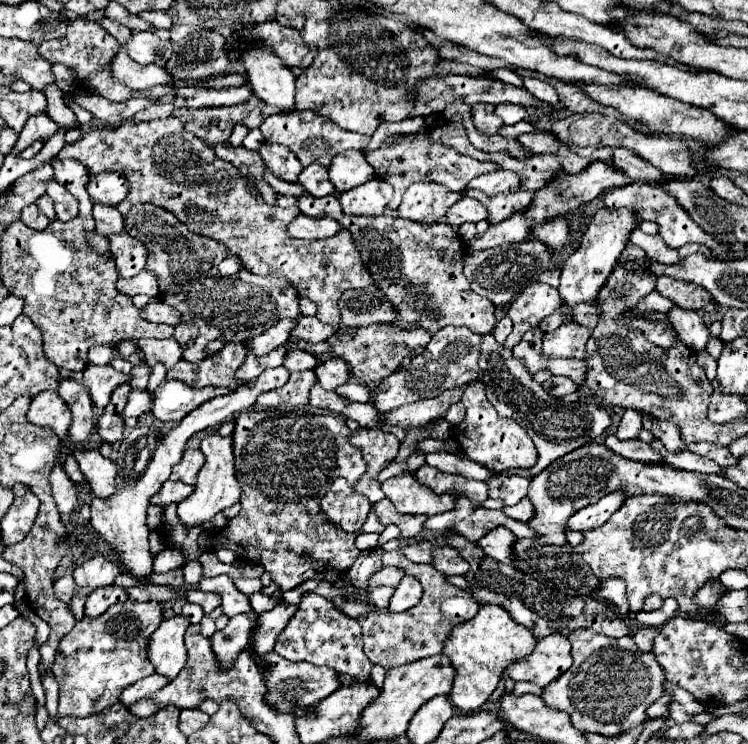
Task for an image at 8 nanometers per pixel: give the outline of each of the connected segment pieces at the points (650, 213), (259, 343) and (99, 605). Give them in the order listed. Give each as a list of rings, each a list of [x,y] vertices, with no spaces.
[[[630,183],[628,187],[616,187],[612,191],[608,191],[604,195],[604,203],[608,209],[632,209],[636,213],[638,219],[646,219],[646,221],[654,221],[660,229],[658,235],[664,239],[664,243],[672,249],[680,249],[686,243],[700,243],[706,245],[714,257],[724,257],[728,255],[728,247],[718,243],[716,239],[712,239],[712,235],[708,235],[704,229],[700,229],[692,217],[688,215],[688,211],[684,211],[680,207],[680,203],[676,203],[676,199],[672,199],[672,195],[668,195],[668,191],[664,191],[662,187],[654,187],[648,183]]]
[[[280,319],[280,323],[276,323],[274,327],[264,331],[262,335],[250,339],[246,343],[246,351],[252,355],[268,355],[268,351],[274,351],[276,347],[280,347],[288,341],[294,323],[296,323],[294,319]]]
[[[108,585],[108,587],[98,587],[88,595],[86,605],[84,605],[84,615],[86,617],[100,617],[110,605],[114,603],[124,603],[128,601],[128,593],[124,587],[118,585]]]

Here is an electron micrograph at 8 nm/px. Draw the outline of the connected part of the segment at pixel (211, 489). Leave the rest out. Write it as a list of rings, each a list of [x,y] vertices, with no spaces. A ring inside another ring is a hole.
[[[210,435],[204,437],[200,443],[200,451],[204,453],[206,461],[198,473],[198,481],[194,487],[194,493],[188,495],[184,501],[178,503],[178,521],[184,527],[200,527],[206,521],[210,521],[216,513],[224,511],[226,507],[238,503],[240,499],[240,483],[236,481],[234,475],[234,457],[232,457],[232,437],[220,437],[220,435]]]

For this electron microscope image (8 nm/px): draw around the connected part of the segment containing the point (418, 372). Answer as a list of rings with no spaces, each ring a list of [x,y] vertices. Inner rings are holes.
[[[444,327],[438,333],[432,335],[432,341],[428,343],[426,351],[412,359],[412,365],[408,369],[396,371],[390,377],[386,377],[380,383],[380,389],[376,391],[374,407],[380,413],[394,411],[396,407],[440,395],[446,389],[460,387],[464,383],[470,383],[478,375],[478,357],[480,357],[480,345],[482,337],[472,333],[468,327]]]

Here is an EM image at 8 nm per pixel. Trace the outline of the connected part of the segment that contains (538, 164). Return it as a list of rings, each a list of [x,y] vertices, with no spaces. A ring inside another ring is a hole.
[[[538,155],[520,167],[516,173],[520,175],[520,189],[522,191],[538,191],[544,183],[562,171],[560,163],[552,155]]]

